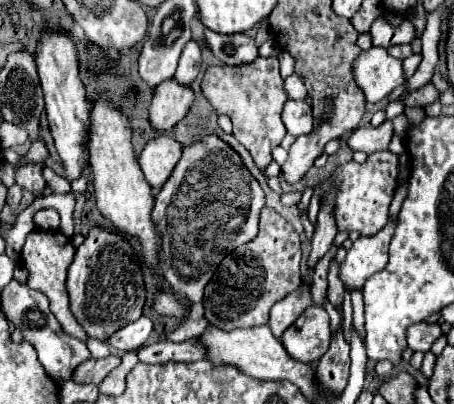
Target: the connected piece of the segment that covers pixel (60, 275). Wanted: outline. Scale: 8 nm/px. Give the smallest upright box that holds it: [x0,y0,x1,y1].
[21,230,87,340]

